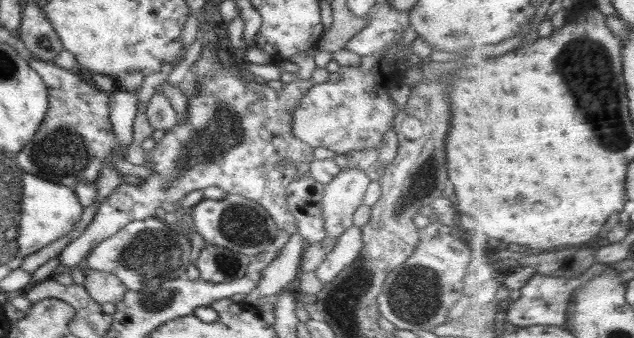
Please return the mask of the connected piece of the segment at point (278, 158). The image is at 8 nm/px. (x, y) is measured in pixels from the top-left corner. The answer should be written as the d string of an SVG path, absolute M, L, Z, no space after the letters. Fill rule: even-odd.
M208 16L207 19L208 24L201 24L199 27L203 27L205 30L204 34L204 46L202 46L202 54L194 64L191 65L191 72L196 74L197 84L198 84L198 95L196 98L187 102L188 110L186 110L185 119L178 119L177 124L172 126L170 129L165 130L165 134L162 137L162 140L156 144L156 147L150 151L150 157L153 157L153 162L148 166L153 169L155 172L150 177L144 179L142 184L120 184L118 187L112 192L112 195L109 195L104 201L100 202L100 206L98 207L93 220L91 223L85 228L83 233L75 238L72 242L64 247L64 249L57 255L59 259L59 263L62 265L66 265L66 267L70 267L70 269L83 266L85 257L90 253L91 249L94 249L96 245L98 245L101 241L112 237L119 229L122 229L125 225L128 225L131 221L142 221L148 219L155 215L156 209L162 205L164 202L174 203L182 199L185 195L188 195L189 192L195 189L204 189L205 187L212 187L212 185L216 185L216 187L220 187L222 191L225 191L227 194L236 194L241 195L242 197L247 197L249 200L255 201L257 204L260 204L269 214L270 217L275 221L277 228L279 231L285 231L288 235L292 235L297 232L297 221L294 215L290 213L287 204L287 187L288 184L294 179L294 175L296 175L296 171L299 167L306 167L312 160L314 160L314 148L307 143L304 143L301 139L298 139L293 132L293 117L296 109L300 107L300 99L305 96L306 91L308 89L317 86L314 80L311 78L309 80L302 80L296 78L291 83L282 83L282 90L280 93L275 92L268 84L260 84L255 82L254 80L251 82L246 82L246 80L242 79L244 71L240 72L232 72L231 70L220 70L220 64L218 64L218 58L216 56L216 45L217 38L216 33L214 32L214 22L212 22ZM282 159L289 159L291 161L289 164L283 165Z

